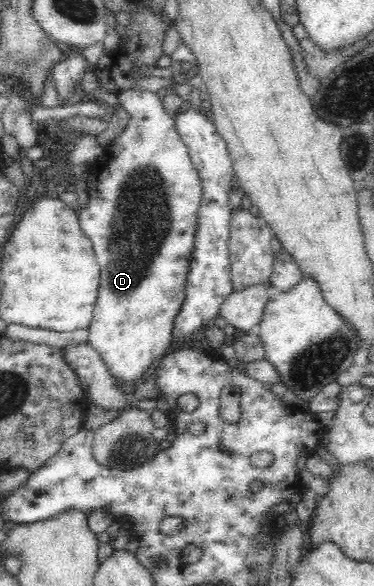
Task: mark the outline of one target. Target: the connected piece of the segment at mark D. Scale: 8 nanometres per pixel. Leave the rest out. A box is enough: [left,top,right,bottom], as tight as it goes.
[77,90,201,390]

